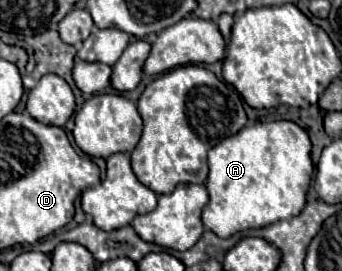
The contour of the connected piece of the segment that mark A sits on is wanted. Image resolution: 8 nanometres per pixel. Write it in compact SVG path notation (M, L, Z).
M291 121L253 123L237 135L223 139L209 151L207 191L209 203L203 209L203 225L227 239L245 229L259 229L281 219L291 219L305 207L305 195L313 175L311 141Z

